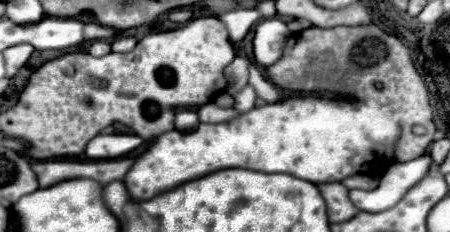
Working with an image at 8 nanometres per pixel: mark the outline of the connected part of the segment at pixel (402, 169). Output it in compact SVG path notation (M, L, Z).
M427 154L405 164L393 164L375 190L349 190L349 200L363 212L383 212L393 208L401 196L429 172L431 158Z

